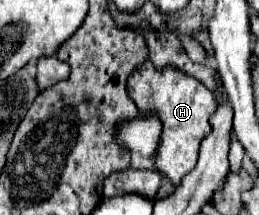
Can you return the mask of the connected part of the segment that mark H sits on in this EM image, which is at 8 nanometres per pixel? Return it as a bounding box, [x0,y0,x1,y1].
[127,61,217,187]

